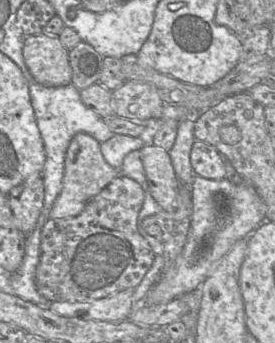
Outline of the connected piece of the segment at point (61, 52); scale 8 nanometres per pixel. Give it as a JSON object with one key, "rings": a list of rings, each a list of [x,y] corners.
{"rings":[[[45,33],[25,37],[23,58],[33,79],[47,87],[62,87],[72,80],[72,69],[69,62],[69,50],[60,42],[58,36]]]}

